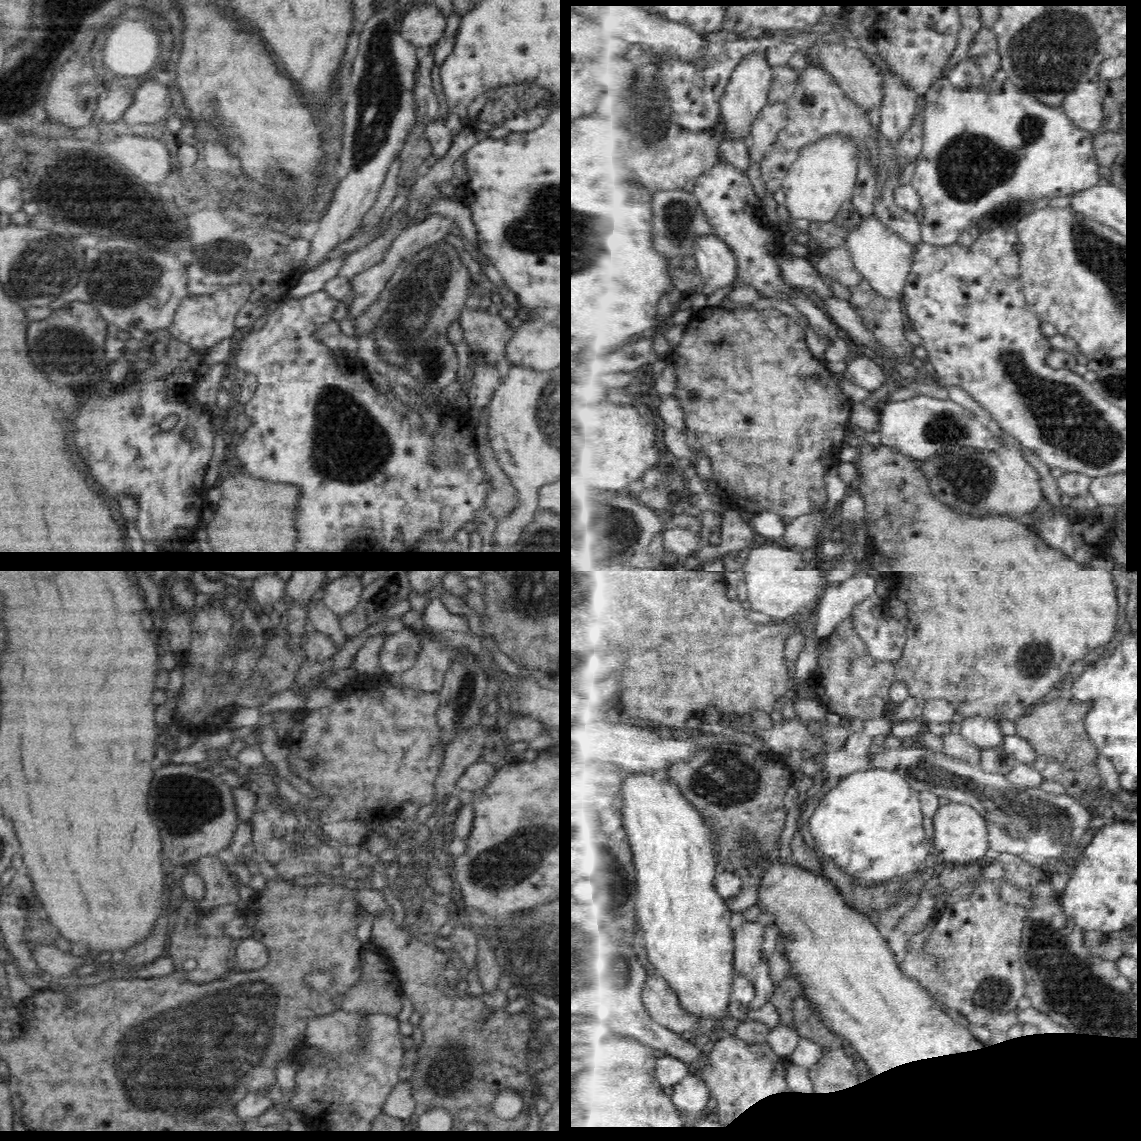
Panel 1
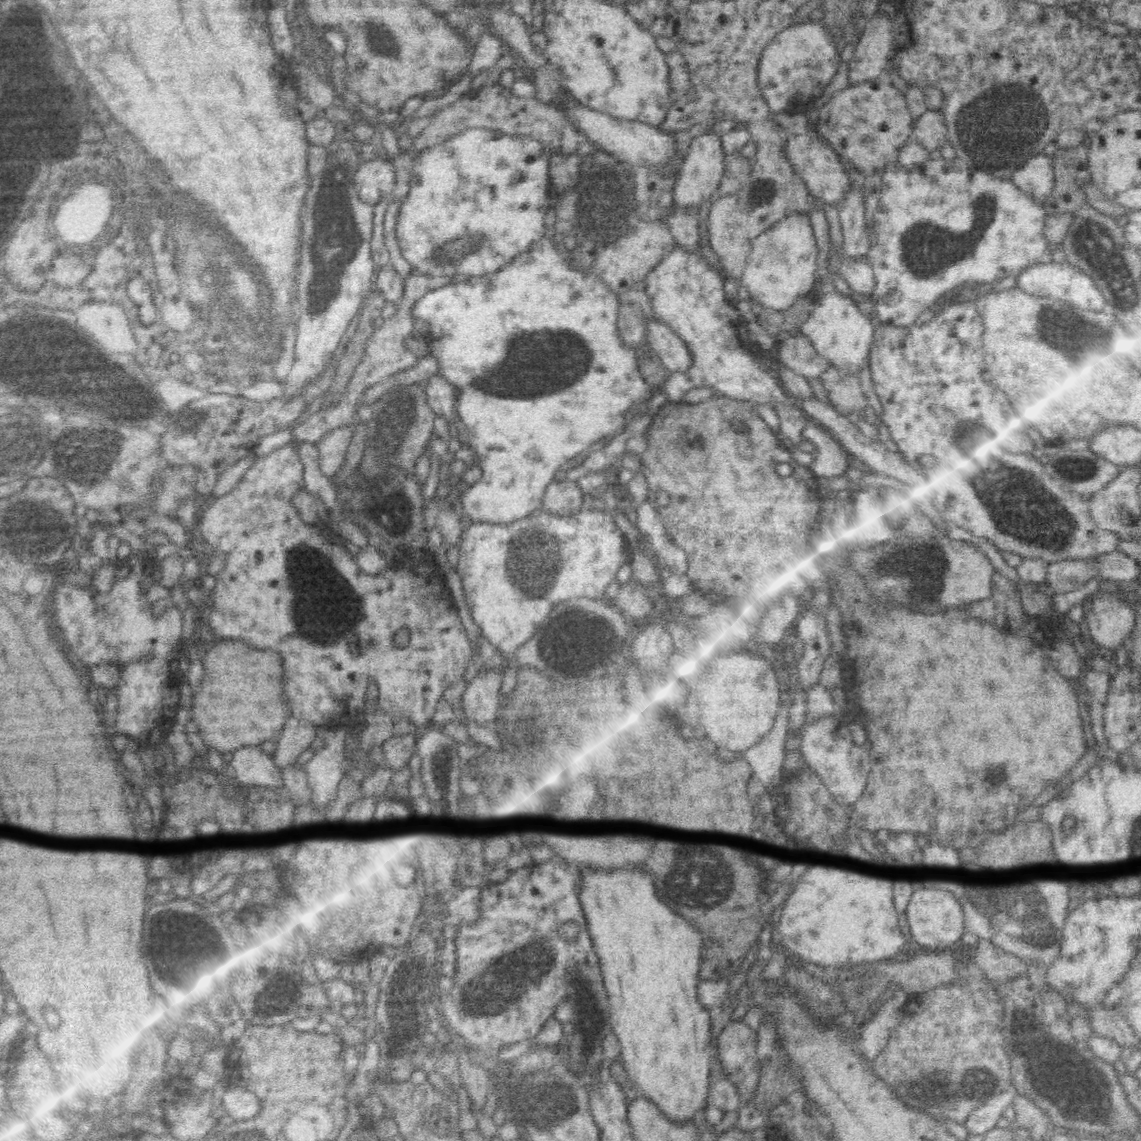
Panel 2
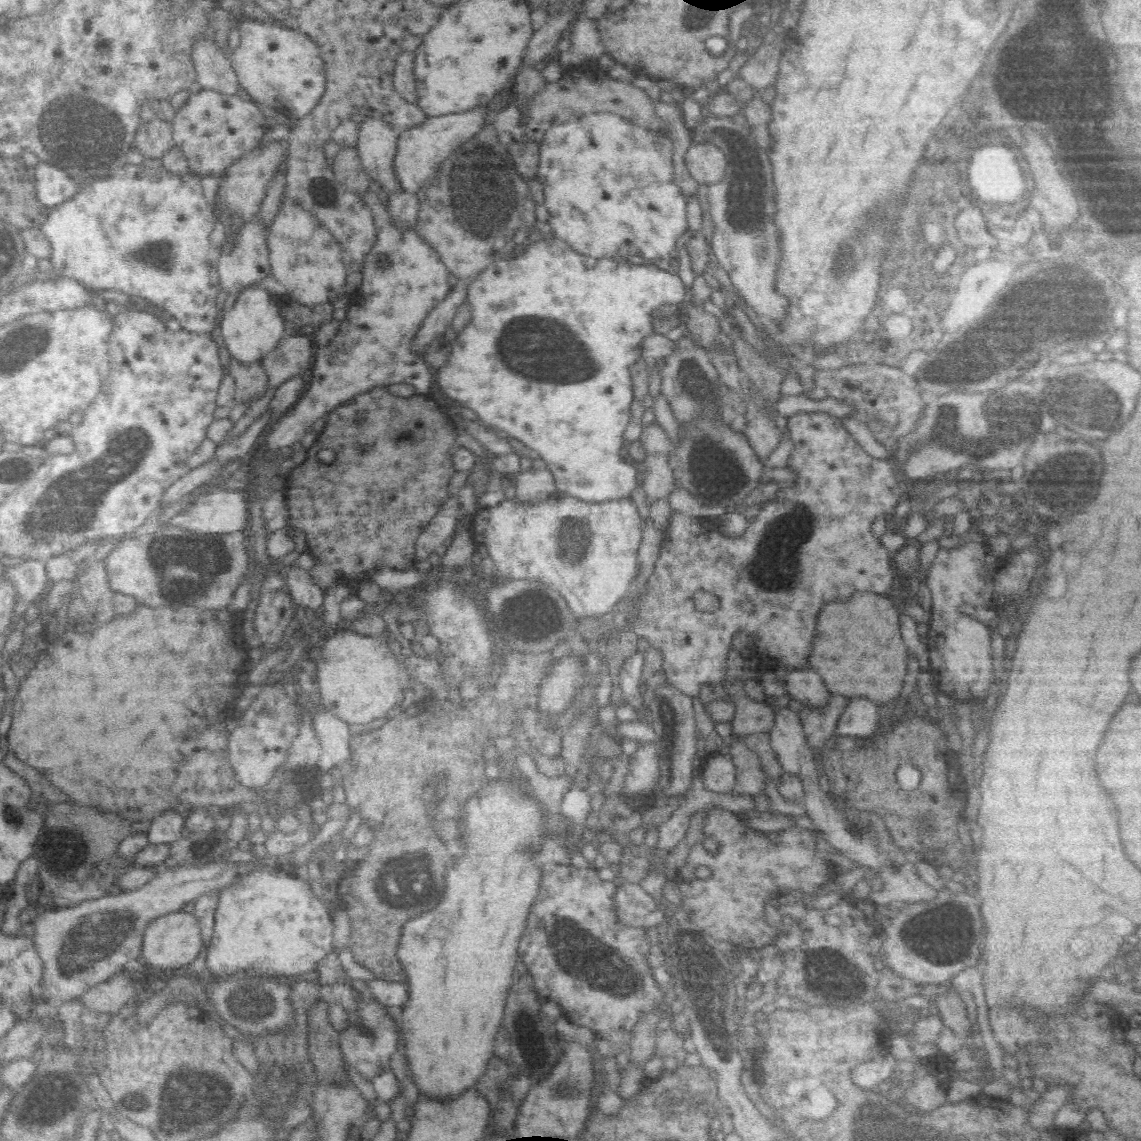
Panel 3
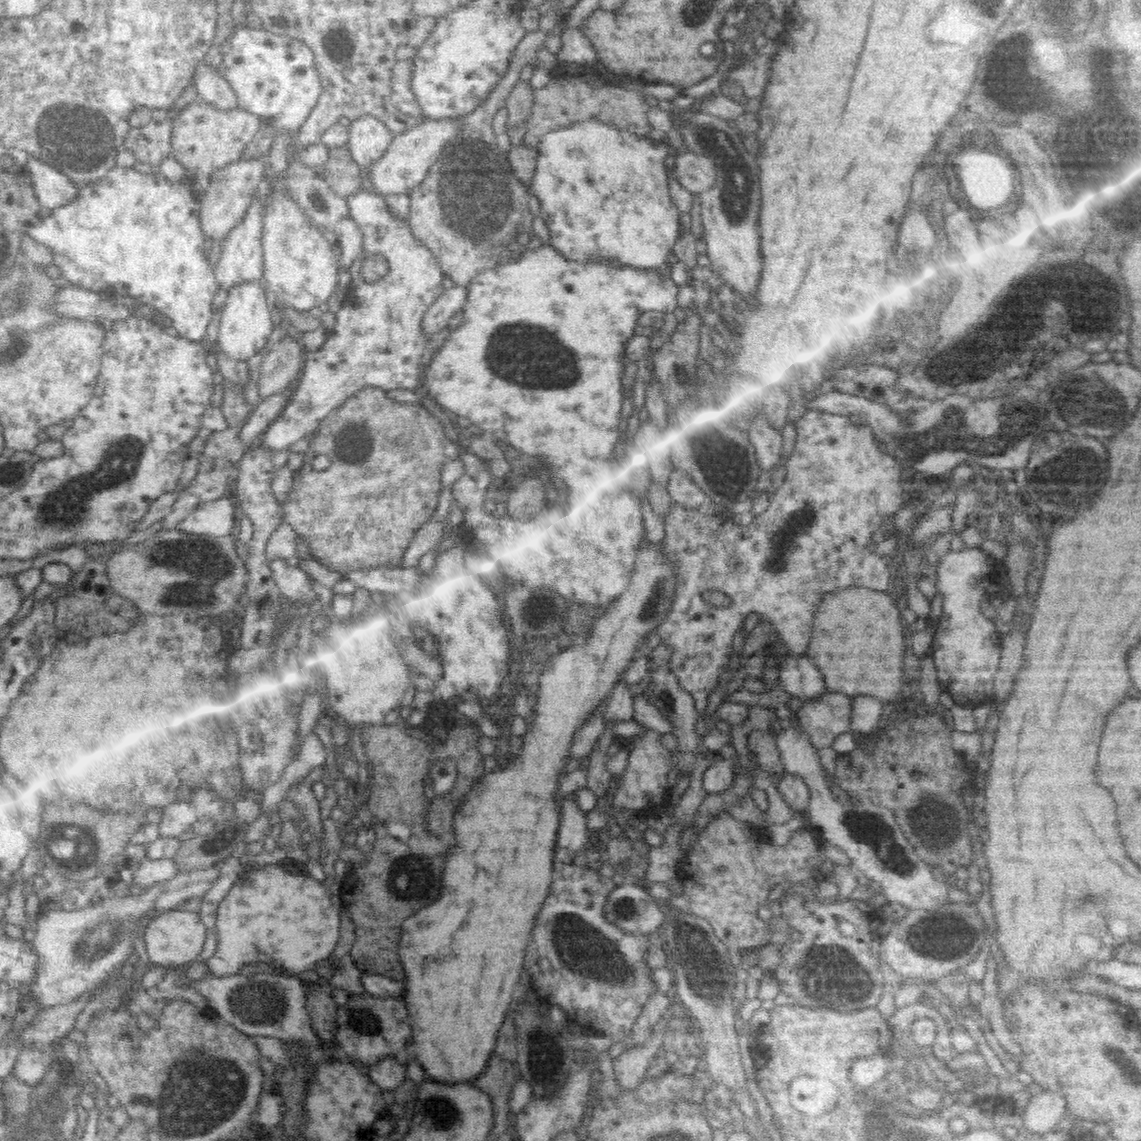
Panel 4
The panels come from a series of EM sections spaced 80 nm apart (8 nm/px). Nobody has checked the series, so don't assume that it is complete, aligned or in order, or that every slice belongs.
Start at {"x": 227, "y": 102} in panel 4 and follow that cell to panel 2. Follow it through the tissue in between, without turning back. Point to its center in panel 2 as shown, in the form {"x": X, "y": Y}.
{"x": 875, "y": 48}

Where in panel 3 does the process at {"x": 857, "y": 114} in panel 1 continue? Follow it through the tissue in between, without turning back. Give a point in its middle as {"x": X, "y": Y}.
{"x": 360, "y": 28}

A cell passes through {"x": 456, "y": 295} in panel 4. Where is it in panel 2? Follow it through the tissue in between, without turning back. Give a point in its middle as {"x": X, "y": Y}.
{"x": 675, "y": 355}

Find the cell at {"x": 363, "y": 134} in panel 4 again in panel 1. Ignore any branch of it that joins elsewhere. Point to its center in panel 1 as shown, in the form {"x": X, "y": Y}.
{"x": 746, "y": 94}

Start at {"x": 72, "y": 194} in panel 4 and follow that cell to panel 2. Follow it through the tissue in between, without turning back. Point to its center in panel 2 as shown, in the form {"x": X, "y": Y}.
{"x": 1034, "y": 177}

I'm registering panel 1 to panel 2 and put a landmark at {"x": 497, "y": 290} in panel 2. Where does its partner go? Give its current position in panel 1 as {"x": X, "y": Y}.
{"x": 544, "y": 147}

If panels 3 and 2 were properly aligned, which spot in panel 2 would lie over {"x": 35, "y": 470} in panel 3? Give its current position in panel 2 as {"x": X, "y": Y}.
{"x": 1050, "y": 469}

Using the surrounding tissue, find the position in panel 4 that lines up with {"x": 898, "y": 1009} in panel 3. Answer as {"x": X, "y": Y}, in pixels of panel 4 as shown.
{"x": 904, "y": 1005}

